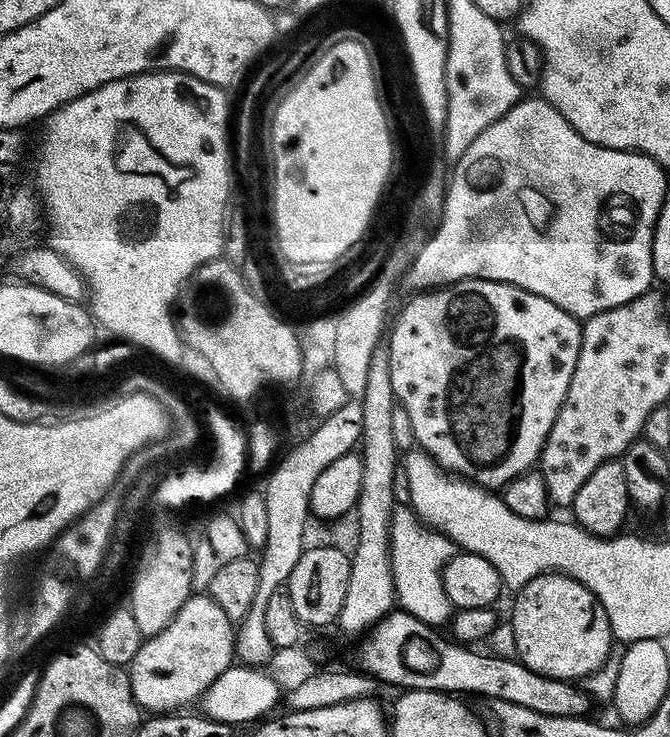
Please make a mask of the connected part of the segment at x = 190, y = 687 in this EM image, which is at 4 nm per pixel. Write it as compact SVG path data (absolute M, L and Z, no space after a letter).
M207 594L189 596L166 630L147 637L126 668L132 697L148 714L168 714L201 699L218 674L233 667L236 650L234 622Z

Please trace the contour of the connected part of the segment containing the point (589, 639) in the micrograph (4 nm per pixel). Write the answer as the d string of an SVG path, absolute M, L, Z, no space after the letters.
M543 572L538 578L526 582L526 586L518 589L515 596L510 624L516 643L515 655L530 670L552 679L580 682L596 672L613 655L614 637L606 610L600 605L600 599L573 576L566 576L563 572Z

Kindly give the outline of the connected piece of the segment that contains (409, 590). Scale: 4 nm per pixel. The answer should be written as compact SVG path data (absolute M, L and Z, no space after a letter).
M411 507L395 509L388 535L390 566L394 578L396 604L414 618L431 626L453 615L454 609L444 585L444 568L452 561L458 549L448 537L425 526Z

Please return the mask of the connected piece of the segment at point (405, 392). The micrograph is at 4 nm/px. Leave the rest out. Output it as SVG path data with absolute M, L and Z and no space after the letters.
M460 280L457 284L449 284L445 287L435 290L424 290L416 296L401 312L400 317L396 320L396 325L392 328L392 344L388 348L388 361L390 362L390 372L392 374L392 385L394 386L394 394L398 401L402 412L408 415L408 424L412 427L412 432L416 435L416 440L421 449L427 452L433 460L439 462L445 469L451 470L457 477L472 481L473 484L479 484L480 487L489 490L503 489L504 485L510 483L514 478L518 478L523 472L529 471L539 461L540 451L544 448L546 438L550 434L550 430L554 426L554 422L560 413L560 407L564 404L566 394L570 390L570 378L574 378L574 366L578 366L578 354L580 353L580 334L582 324L577 317L572 316L566 310L562 310L558 306L554 306L554 302L550 302L546 298L542 298L538 294L530 294L526 290L522 290L513 284L503 284L497 280Z

